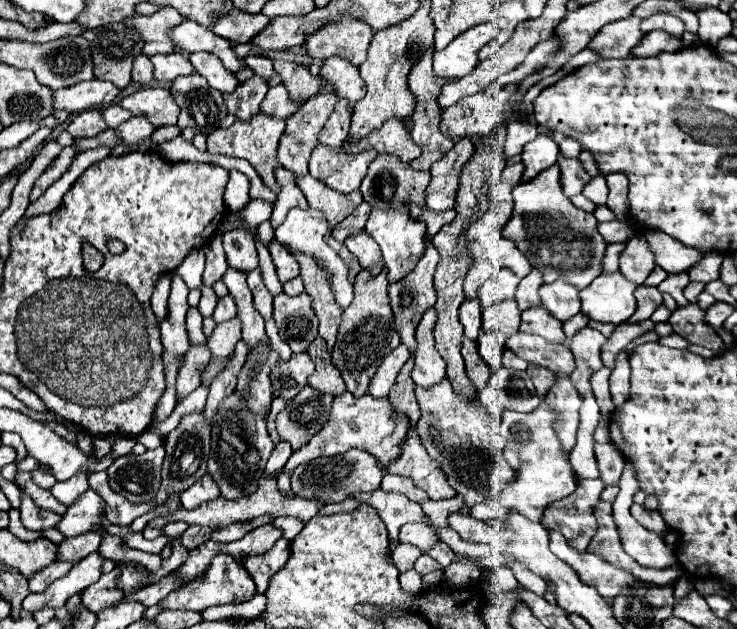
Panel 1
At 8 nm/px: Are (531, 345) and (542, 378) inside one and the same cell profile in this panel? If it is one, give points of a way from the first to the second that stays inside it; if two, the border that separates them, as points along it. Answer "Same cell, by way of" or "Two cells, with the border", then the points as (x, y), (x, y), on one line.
Two cells, with the border (529, 364), (544, 366), (545, 368), (551, 370), (551, 372), (554, 372), (556, 375)

